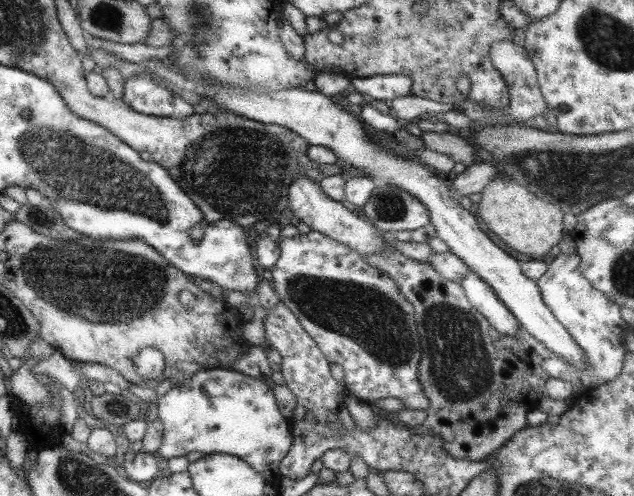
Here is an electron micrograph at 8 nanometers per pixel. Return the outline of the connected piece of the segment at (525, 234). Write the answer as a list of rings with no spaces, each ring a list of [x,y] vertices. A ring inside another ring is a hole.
[[[504,177],[491,180],[481,194],[482,200],[477,208],[481,220],[513,250],[529,255],[533,260],[543,259],[561,242],[563,212],[557,206],[539,200],[527,188]]]

